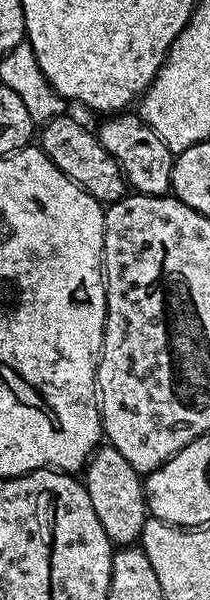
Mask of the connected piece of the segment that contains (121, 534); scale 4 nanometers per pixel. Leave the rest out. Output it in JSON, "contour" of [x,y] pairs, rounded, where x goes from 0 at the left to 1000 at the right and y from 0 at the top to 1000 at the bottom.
{"contour":[[[510,737],[486,738],[476,745],[467,745],[462,752],[443,755],[424,763],[424,772],[405,775],[395,782],[395,805],[405,808],[405,815],[414,817],[414,823],[433,830],[433,845],[452,850],[452,858],[471,862],[471,870],[490,870],[490,883],[510,883],[510,897],[529,902],[543,910],[633,910],[657,905],[671,898],[671,885],[681,883],[681,877],[690,875],[690,868],[700,865],[700,842],[690,838],[690,810],[681,805],[676,788],[652,787],[643,783],[643,777],[624,777],[624,770],[605,770],[605,763],[586,763],[586,757],[567,757],[567,750],[548,750],[524,740]]]}

